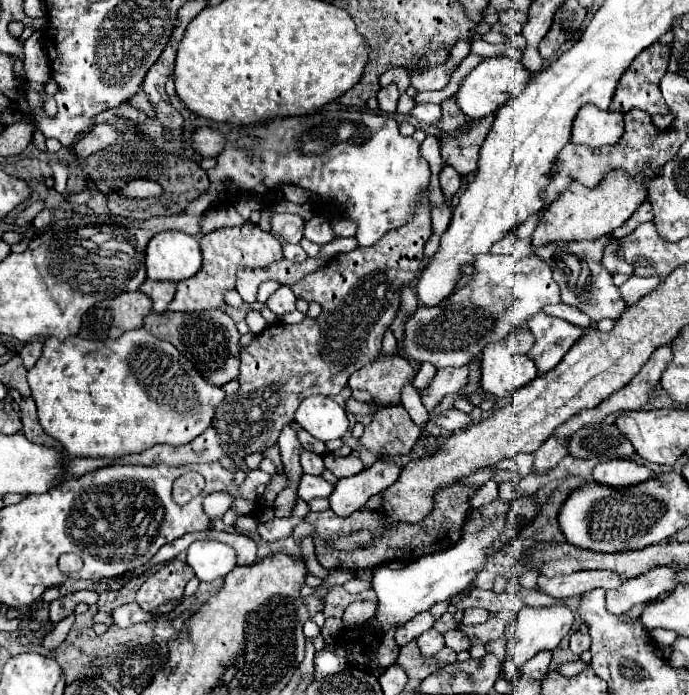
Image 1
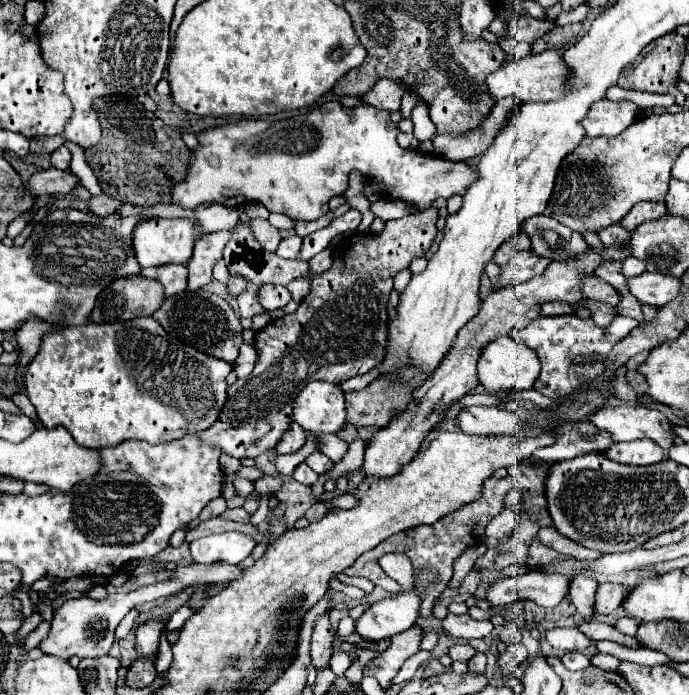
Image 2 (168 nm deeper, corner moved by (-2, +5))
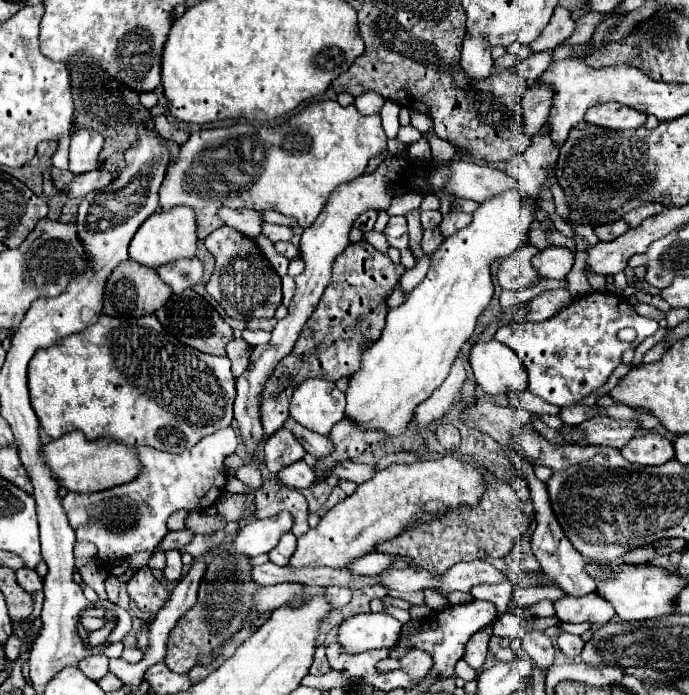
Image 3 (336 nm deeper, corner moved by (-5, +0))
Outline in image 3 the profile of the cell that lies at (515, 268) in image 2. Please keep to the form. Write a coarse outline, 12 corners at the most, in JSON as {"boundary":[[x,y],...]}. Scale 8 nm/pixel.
{"boundary":[[568,247],[540,251],[532,265],[544,279],[564,279],[574,265]]}

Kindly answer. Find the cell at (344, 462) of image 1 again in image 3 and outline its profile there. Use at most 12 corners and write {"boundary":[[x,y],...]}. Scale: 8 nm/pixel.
{"boundary":[[286,421],[306,453],[326,457],[332,443],[326,435]]}

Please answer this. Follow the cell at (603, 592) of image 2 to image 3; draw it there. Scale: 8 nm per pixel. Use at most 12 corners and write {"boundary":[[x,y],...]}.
{"boundary":[[596,593],[554,603],[564,623],[606,625],[616,613]]}

